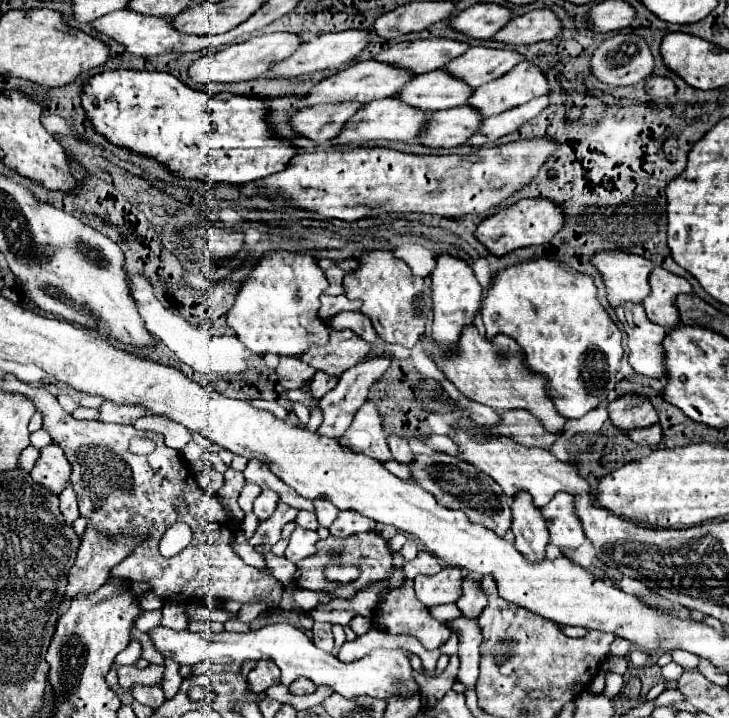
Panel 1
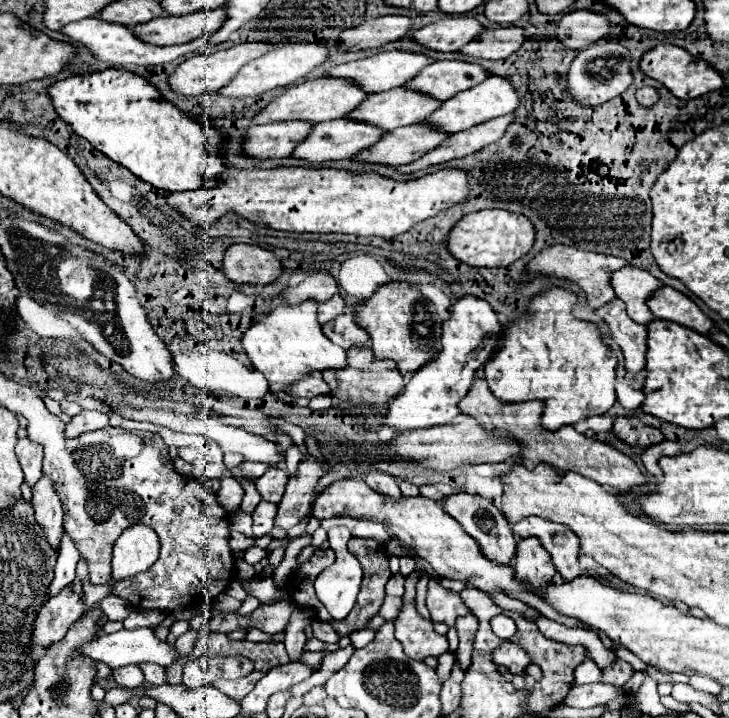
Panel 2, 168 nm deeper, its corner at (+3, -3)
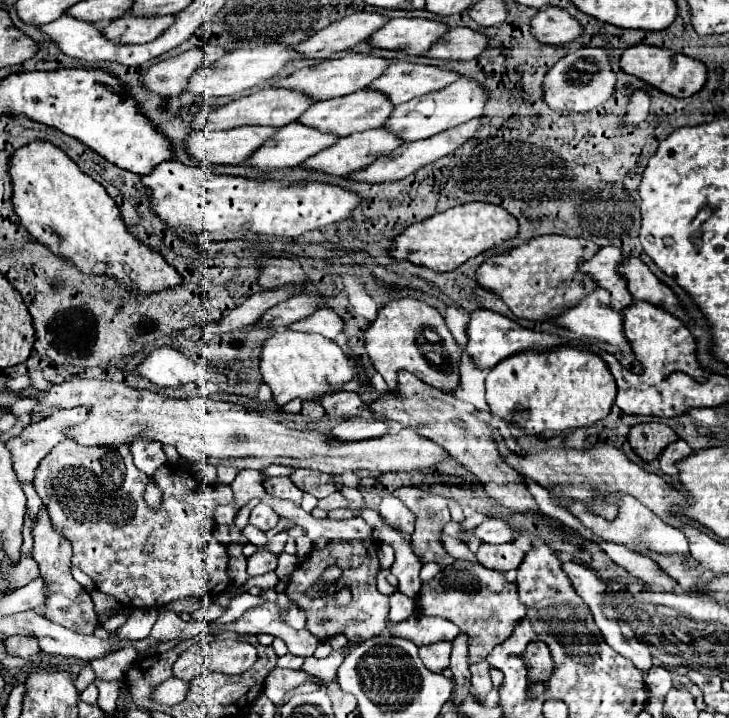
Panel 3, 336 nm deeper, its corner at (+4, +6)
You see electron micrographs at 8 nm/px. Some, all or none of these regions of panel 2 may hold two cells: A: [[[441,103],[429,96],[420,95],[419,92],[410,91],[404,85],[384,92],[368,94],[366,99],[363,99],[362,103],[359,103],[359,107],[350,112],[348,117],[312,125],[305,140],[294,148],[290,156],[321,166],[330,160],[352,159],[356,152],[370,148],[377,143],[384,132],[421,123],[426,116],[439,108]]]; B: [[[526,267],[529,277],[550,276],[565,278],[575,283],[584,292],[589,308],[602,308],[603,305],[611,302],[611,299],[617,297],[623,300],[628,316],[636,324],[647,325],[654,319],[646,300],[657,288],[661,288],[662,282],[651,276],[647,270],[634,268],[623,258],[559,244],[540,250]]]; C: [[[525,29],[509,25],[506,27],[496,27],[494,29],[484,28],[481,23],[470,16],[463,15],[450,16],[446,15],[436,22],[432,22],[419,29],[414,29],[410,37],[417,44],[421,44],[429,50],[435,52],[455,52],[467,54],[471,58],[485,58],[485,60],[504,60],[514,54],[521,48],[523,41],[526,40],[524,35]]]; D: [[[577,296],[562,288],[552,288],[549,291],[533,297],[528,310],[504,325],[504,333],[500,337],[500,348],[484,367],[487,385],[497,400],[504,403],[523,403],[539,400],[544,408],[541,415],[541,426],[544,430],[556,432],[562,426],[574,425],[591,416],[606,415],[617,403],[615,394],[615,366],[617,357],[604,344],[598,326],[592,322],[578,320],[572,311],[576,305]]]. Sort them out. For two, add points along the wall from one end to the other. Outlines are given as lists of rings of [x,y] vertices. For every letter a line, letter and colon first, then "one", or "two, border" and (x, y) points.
A: two, border (347, 118), (371, 123), (383, 133)
B: two, border (627, 262), (610, 274), (610, 285), (615, 296)
C: two, border (484, 29), (471, 39), (458, 50)
D: one

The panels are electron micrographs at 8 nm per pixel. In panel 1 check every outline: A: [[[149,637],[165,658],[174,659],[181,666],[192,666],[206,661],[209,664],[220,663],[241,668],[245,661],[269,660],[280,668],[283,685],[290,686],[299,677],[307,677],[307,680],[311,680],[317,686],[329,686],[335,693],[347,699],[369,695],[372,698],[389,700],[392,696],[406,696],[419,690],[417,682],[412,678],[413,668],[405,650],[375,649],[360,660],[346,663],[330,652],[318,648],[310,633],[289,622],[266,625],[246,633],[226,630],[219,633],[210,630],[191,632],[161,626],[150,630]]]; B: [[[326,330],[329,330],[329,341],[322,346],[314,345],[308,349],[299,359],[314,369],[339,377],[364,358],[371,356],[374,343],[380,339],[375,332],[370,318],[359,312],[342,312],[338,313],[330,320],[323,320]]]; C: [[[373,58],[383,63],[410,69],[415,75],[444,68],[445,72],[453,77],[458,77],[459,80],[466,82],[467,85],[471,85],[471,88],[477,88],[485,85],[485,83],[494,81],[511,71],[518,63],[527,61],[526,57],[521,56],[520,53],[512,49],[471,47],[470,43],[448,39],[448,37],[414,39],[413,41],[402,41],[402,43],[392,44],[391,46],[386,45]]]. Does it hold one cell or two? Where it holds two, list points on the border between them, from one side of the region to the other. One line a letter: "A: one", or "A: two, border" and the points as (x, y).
A: one
B: two, border (330, 320), (334, 328), (348, 328), (372, 345)
C: two, border (470, 48), (456, 56), (442, 67)

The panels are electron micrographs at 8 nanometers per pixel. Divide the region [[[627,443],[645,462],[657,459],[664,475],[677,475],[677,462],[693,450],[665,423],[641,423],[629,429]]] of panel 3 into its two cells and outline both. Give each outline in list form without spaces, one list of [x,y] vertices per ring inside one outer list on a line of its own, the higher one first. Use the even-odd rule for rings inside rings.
[[[641,423],[629,429],[627,443],[645,462],[651,462],[662,453],[663,448],[678,439],[678,434],[665,423]]]
[[[678,438],[676,441],[670,443],[669,446],[663,448],[660,456],[657,457],[662,473],[667,476],[677,475],[677,462],[684,459],[685,456],[690,455],[692,452],[693,450],[690,448],[690,445],[682,439]]]

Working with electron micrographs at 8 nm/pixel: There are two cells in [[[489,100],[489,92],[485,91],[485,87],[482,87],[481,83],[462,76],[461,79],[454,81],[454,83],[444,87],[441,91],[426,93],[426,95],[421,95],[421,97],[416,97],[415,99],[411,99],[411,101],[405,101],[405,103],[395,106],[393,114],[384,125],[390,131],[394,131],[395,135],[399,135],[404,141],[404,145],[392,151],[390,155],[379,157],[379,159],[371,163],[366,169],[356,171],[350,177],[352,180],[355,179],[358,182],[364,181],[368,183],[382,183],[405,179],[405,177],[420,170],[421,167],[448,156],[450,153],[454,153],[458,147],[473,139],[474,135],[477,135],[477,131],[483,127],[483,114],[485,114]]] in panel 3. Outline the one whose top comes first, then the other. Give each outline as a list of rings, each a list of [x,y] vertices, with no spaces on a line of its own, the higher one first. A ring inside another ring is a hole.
[[[462,76],[461,79],[454,81],[441,91],[426,93],[426,95],[395,106],[393,114],[384,125],[390,131],[394,131],[395,135],[399,135],[404,142],[427,139],[475,117],[483,117],[489,100],[489,92],[485,91],[481,83]]]
[[[475,117],[475,119],[470,119],[470,121],[466,121],[466,123],[452,127],[452,129],[437,133],[433,137],[404,142],[404,145],[392,151],[390,155],[379,157],[379,159],[374,161],[374,163],[371,163],[366,169],[356,171],[355,173],[352,173],[350,177],[352,180],[355,179],[358,180],[358,182],[364,181],[368,183],[382,183],[405,179],[405,177],[420,170],[421,167],[457,151],[458,147],[469,142],[470,139],[474,138],[474,135],[477,135],[477,131],[481,130],[481,127],[483,127],[483,122],[483,117]]]

